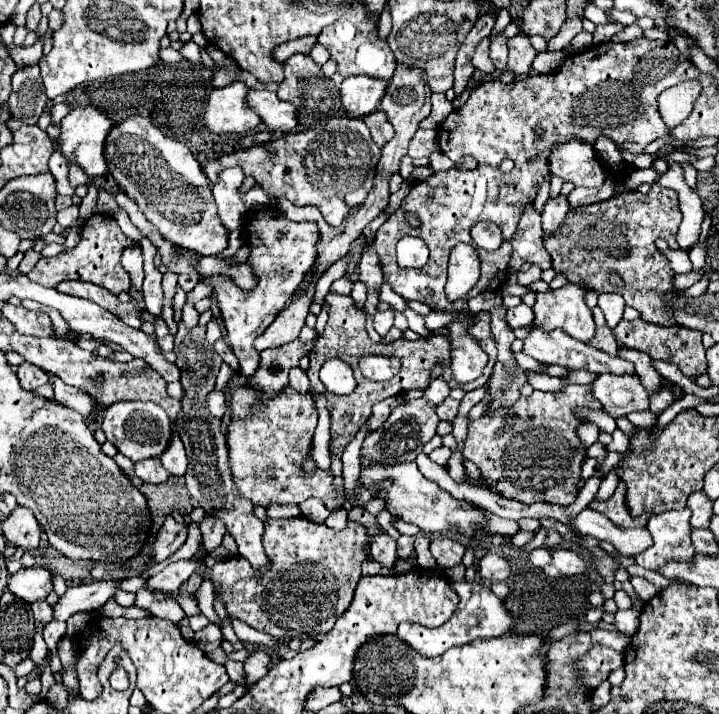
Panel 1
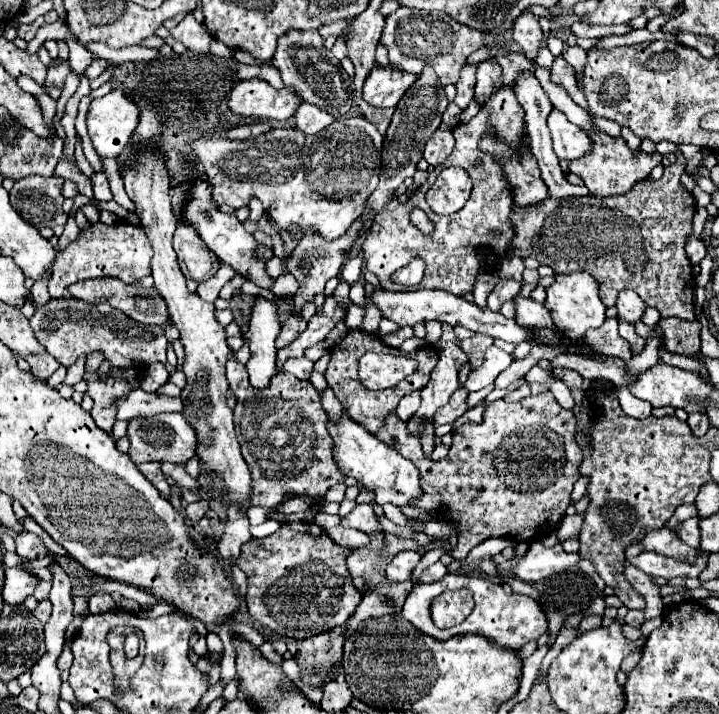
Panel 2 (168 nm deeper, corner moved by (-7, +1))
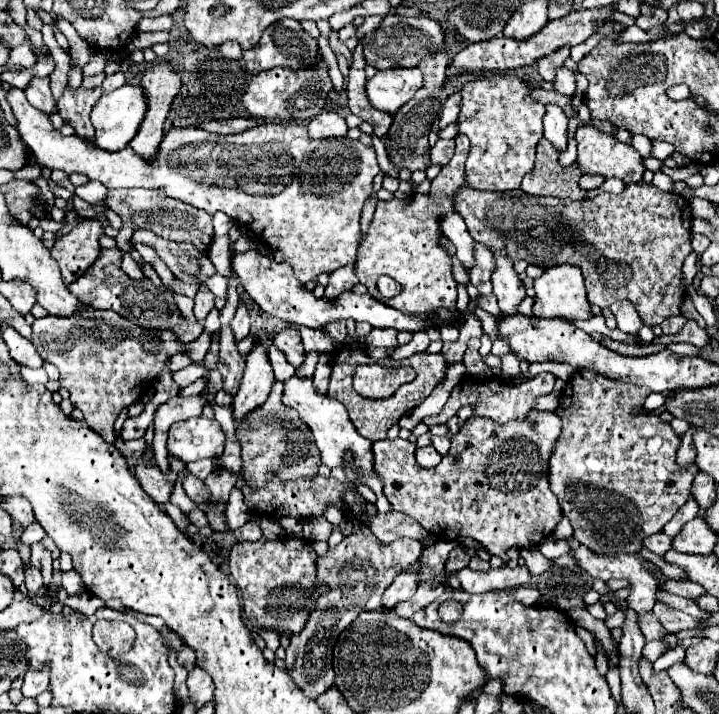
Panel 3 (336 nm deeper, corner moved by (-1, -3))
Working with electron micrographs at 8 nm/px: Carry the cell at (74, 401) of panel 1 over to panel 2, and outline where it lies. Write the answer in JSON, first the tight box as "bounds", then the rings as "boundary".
{"bounds":[117,388,183,420],"boundary":[[[141,388],[131,390],[125,400],[117,402],[117,420],[131,420],[131,418],[151,418],[161,412],[177,412],[183,410],[181,398],[147,394]]]}

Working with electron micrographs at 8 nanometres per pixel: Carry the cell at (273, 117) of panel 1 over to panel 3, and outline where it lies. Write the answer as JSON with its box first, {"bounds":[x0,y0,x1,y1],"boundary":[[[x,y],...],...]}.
{"bounds":[307,110,347,138],"boundary":[[[323,110],[307,124],[309,138],[331,138],[331,136],[347,136],[345,120],[329,110]]]}

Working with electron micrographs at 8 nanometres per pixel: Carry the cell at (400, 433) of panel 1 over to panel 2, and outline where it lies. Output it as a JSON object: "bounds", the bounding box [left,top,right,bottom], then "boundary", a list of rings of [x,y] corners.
{"bounds":[407,342,469,436],"boundary":[[[441,342],[437,352],[439,362],[431,372],[429,384],[421,390],[421,408],[407,422],[407,428],[413,436],[419,436],[427,424],[433,424],[435,410],[445,406],[451,394],[459,388],[459,368],[469,360],[467,354],[451,342]]]}

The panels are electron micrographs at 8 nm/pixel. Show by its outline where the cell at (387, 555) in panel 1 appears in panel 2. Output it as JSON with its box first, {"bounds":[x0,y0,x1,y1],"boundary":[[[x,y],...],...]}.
{"bounds":[387,550,421,582],"boundary":[[[413,550],[399,552],[399,554],[391,560],[391,566],[387,566],[387,578],[389,578],[391,582],[411,580],[411,574],[413,574],[419,558],[421,558],[421,554],[419,554],[419,552],[413,552]]]}

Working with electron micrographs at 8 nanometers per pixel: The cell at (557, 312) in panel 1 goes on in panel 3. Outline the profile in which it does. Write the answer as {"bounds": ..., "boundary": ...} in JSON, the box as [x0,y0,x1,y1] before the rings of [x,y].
{"bounds":[533,264,593,322],"boundary":[[[567,264],[547,268],[543,272],[543,276],[539,276],[535,280],[535,306],[533,306],[533,314],[537,318],[563,318],[563,320],[569,320],[569,322],[593,318],[581,270],[577,266],[567,266]]]}

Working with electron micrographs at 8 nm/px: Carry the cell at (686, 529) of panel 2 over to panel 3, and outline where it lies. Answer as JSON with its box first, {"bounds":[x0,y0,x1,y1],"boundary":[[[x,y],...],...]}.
{"bounds":[643,532,673,554],"boundary":[[[659,532],[659,534],[655,534],[655,536],[645,538],[645,544],[643,544],[643,546],[649,548],[651,552],[655,552],[655,554],[661,554],[661,552],[671,550],[671,546],[673,546],[673,536],[669,536],[669,534],[665,534],[665,532]]]}

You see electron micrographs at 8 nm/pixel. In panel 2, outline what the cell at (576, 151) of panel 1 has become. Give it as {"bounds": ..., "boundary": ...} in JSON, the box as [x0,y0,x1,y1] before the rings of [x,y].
{"bounds":[549,108,591,160],"boundary":[[[553,108],[549,114],[549,130],[553,136],[553,148],[559,160],[577,160],[591,150],[591,140],[579,126],[571,124],[567,116]]]}

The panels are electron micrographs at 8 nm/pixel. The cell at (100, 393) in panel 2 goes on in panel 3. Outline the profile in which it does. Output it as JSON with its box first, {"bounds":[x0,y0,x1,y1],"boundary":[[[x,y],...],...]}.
{"bounds":[31,308,183,444],"boundary":[[[91,308],[91,310],[75,312],[71,316],[47,314],[43,318],[37,318],[31,328],[33,328],[31,342],[35,344],[37,352],[41,354],[45,362],[51,362],[59,368],[61,372],[59,384],[69,390],[71,394],[69,400],[73,402],[73,406],[83,410],[85,424],[97,434],[101,434],[105,442],[109,444],[115,444],[117,440],[115,428],[113,428],[117,414],[149,390],[149,386],[163,370],[163,364],[169,356],[173,356],[175,352],[183,352],[183,344],[177,342],[177,336],[171,330],[145,330],[141,326],[131,324],[127,318],[119,316],[113,310],[93,310]]]}

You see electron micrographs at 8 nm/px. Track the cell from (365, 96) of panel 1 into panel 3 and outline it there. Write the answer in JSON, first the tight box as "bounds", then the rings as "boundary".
{"bounds":[367,68,423,112],"boundary":[[[419,68],[405,70],[385,70],[377,72],[373,78],[367,78],[367,98],[371,108],[381,112],[397,112],[413,94],[421,88],[423,74]]]}

